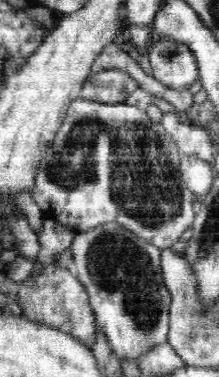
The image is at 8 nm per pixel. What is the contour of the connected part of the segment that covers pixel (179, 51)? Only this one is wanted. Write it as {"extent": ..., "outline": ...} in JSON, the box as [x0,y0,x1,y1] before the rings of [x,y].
{"extent":[148,36,198,92],"outline":[[[161,36],[148,52],[153,76],[175,92],[189,89],[198,79],[198,64],[191,48],[173,38]]]}

